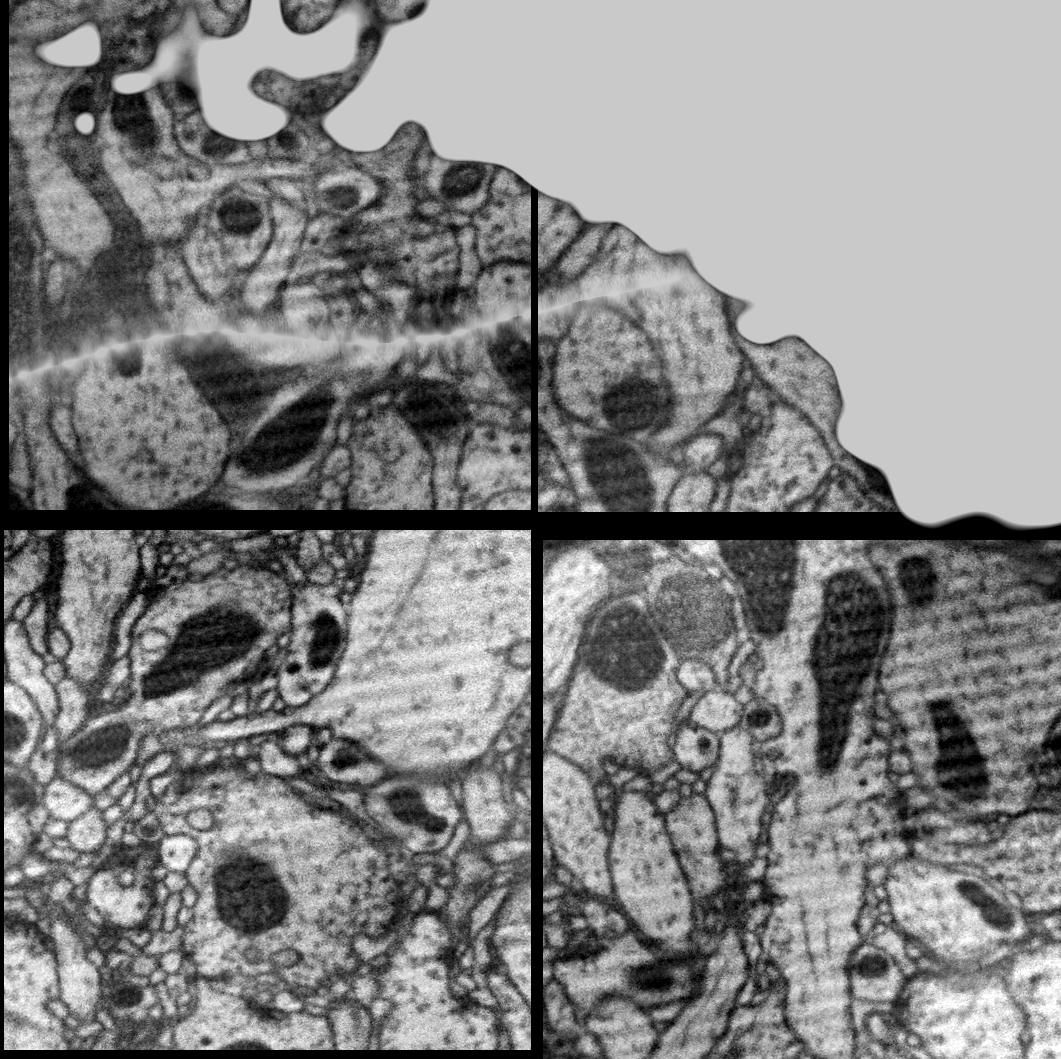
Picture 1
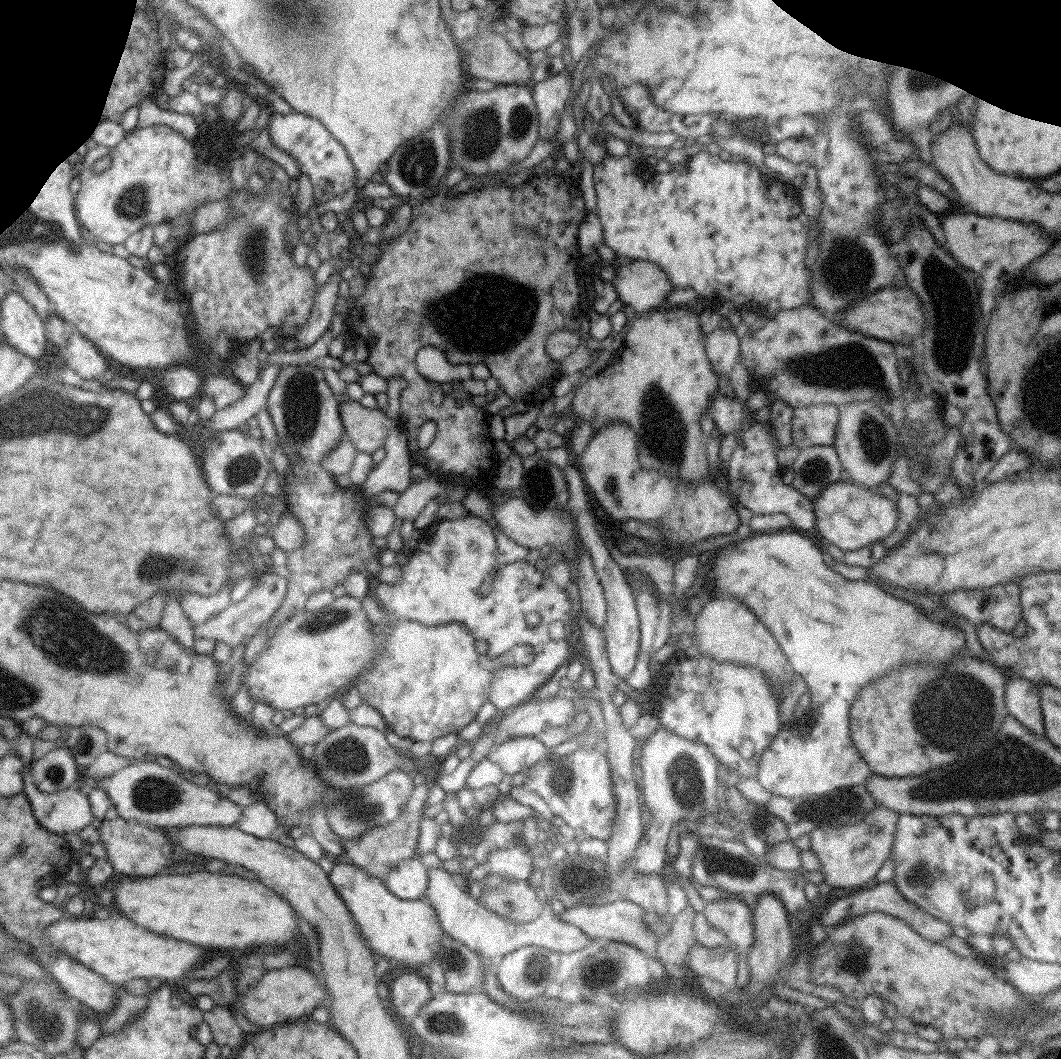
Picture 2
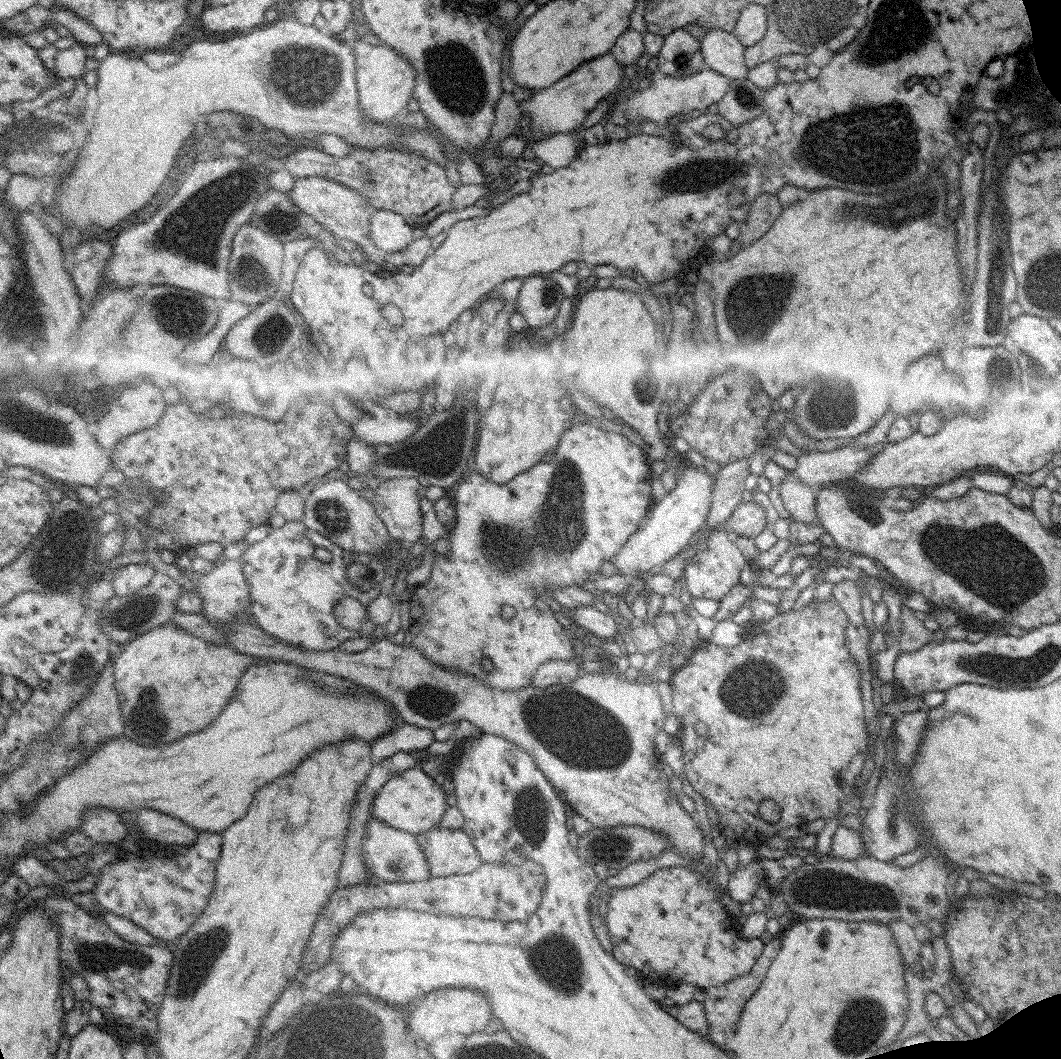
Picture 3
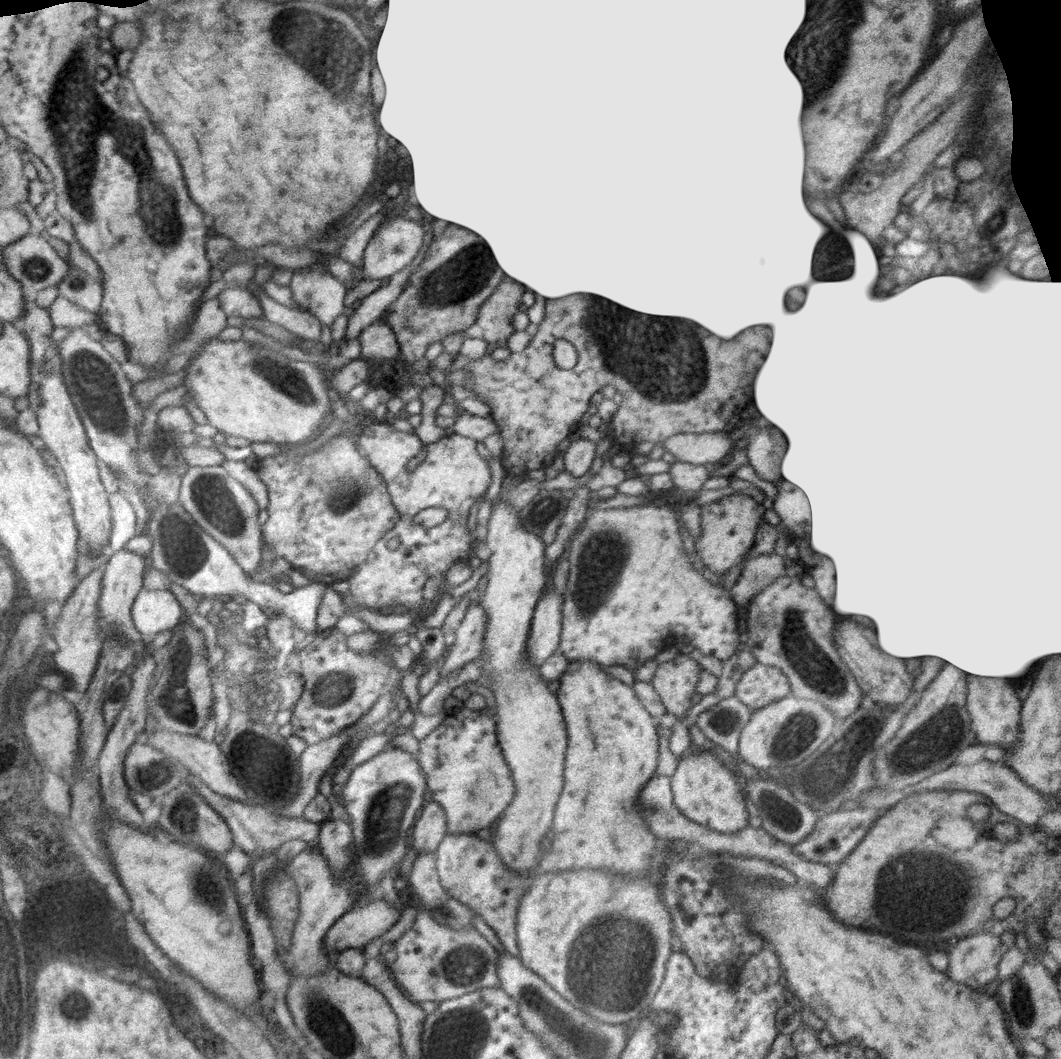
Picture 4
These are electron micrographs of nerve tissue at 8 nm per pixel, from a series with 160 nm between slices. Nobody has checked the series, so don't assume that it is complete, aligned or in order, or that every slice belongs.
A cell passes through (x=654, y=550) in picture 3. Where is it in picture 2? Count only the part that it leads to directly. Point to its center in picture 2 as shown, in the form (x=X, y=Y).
(x=528, y=526)

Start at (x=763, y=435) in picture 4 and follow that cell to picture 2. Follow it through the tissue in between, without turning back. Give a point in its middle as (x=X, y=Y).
(x=642, y=285)

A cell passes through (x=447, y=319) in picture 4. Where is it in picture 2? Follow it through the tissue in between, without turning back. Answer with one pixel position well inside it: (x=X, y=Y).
(x=304, y=408)

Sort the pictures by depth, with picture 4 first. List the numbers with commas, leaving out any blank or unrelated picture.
4, 2, 1, 3

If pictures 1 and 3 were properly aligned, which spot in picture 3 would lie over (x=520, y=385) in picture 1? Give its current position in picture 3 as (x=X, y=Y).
(x=137, y=614)

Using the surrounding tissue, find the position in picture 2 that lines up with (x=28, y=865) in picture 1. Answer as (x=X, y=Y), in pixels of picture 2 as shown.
(x=377, y=505)

